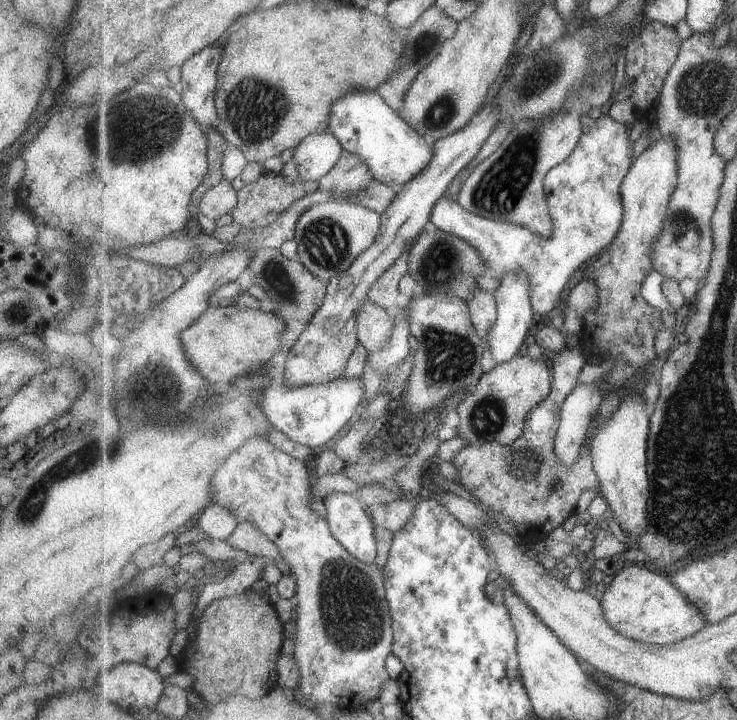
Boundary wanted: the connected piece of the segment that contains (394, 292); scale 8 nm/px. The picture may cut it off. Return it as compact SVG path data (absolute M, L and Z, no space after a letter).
M412 245L403 253L397 262L385 271L385 274L373 284L368 291L368 299L388 311L394 312L403 300L399 293L399 280L408 274L409 270L409 253Z

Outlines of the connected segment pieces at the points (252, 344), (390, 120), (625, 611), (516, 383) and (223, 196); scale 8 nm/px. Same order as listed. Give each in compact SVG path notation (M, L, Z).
M237 305L209 307L189 328L182 332L188 361L211 383L233 383L270 364L279 350L279 334L285 322L277 313L260 309L241 310Z
M351 91L335 101L330 128L345 151L363 158L379 183L403 188L432 161L433 142L417 132L378 91Z
M625 565L605 590L602 598L607 622L621 634L652 645L673 644L693 636L707 626L697 603L679 590L673 580L658 569Z
M523 355L498 363L478 380L477 392L469 394L456 406L459 416L457 436L466 440L465 446L482 445L489 441L513 444L526 429L531 410L551 394L553 381L554 371L539 358Z
M223 179L217 186L211 187L202 198L199 212L207 218L219 220L229 214L238 203L238 192L231 186L231 181Z

